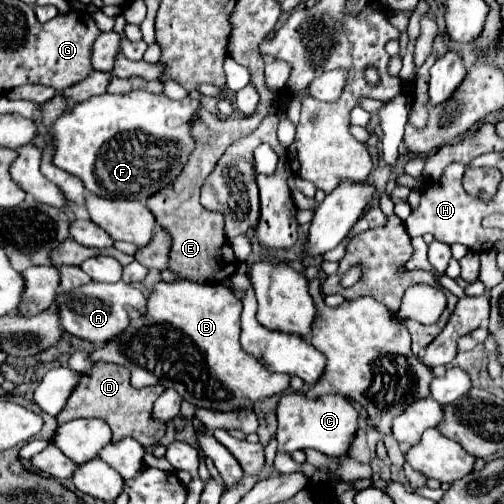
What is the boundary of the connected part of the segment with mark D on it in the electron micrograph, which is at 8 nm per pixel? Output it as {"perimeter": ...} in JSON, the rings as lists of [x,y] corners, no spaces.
{"perimeter":[[[96,362],[92,372],[82,374],[80,382],[76,384],[72,396],[68,398],[68,404],[58,414],[58,424],[70,422],[74,418],[100,418],[110,428],[114,438],[130,436],[138,440],[146,450],[158,444],[158,440],[164,436],[166,426],[160,422],[154,422],[150,418],[154,400],[164,392],[160,386],[148,386],[148,388],[132,388],[130,386],[130,372],[126,368],[120,368],[118,364],[108,362]]]}

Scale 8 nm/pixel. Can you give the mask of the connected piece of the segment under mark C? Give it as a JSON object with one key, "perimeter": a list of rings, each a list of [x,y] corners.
{"perimeter":[[[286,392],[280,394],[278,406],[276,406],[276,418],[278,418],[278,452],[292,454],[300,448],[314,448],[318,452],[324,452],[328,456],[342,456],[348,452],[352,440],[358,432],[358,412],[348,402],[348,398],[340,394],[324,394],[318,398],[308,398],[302,392]]]}

